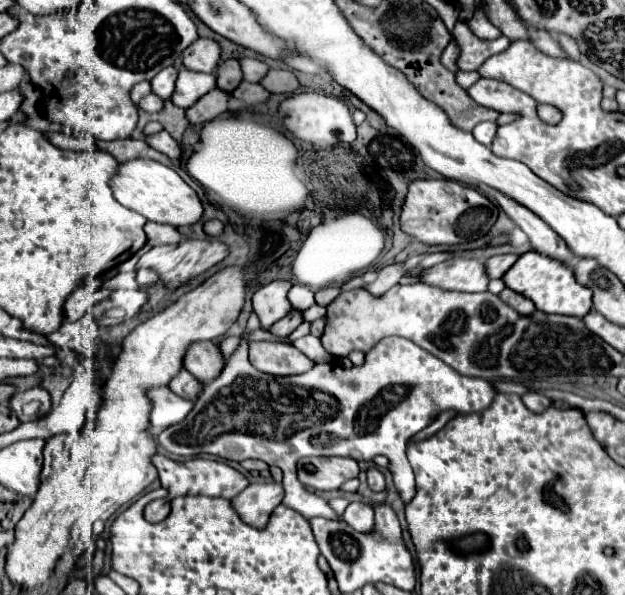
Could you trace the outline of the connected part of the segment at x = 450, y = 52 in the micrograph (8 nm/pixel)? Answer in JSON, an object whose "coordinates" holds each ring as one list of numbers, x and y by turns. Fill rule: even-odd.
{"coordinates":[[451,42,447,48,445,48,445,52,443,52,443,64,447,66,447,68,453,68,453,70,457,70,457,64,455,64,455,60,457,60,457,56,459,56,459,48,457,48,457,44,455,42]]}

